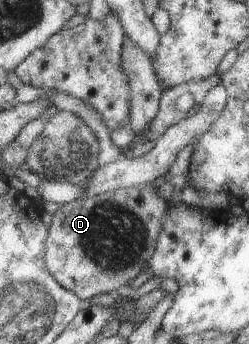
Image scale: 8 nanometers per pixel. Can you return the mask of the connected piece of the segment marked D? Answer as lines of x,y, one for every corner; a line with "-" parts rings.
152,183
109,190
96,196
64,203
52,215
53,220
48,227
43,254
48,272
58,284
79,296
79,299
83,301
128,286
130,280
136,278
148,266
147,260
155,252
157,236
163,228
163,214
167,212
168,203
157,195
157,189

